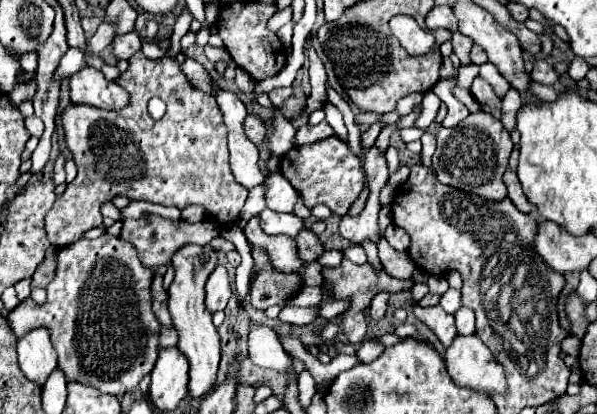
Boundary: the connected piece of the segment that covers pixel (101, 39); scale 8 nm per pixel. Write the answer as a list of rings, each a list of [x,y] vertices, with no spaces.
[[[109,21],[101,23],[99,29],[97,29],[97,33],[87,41],[87,49],[89,49],[91,53],[101,53],[105,47],[109,47],[109,45],[113,43],[115,31],[117,31],[115,23],[109,23]]]

